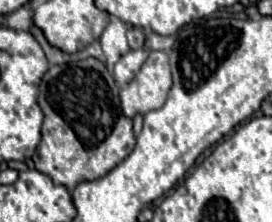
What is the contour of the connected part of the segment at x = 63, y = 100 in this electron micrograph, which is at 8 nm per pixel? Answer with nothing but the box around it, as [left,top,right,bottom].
[32,58,136,190]

